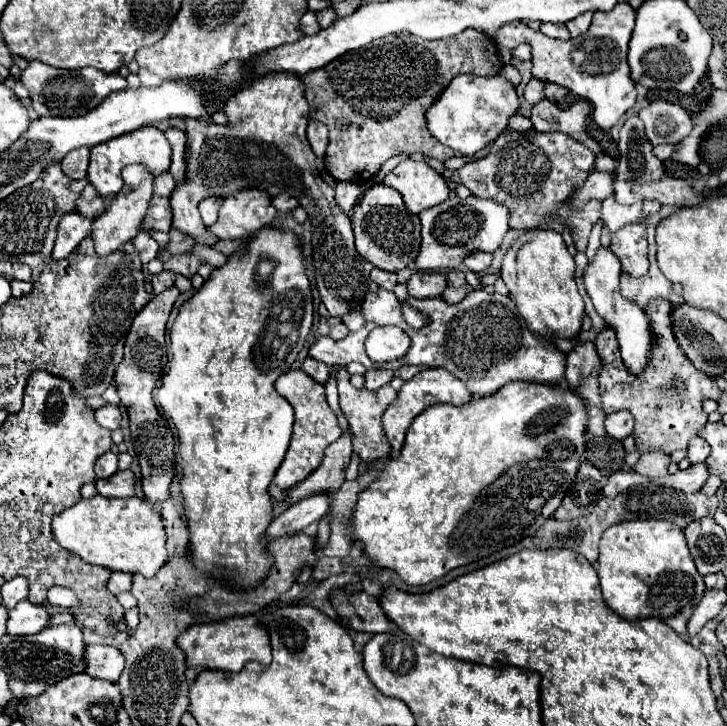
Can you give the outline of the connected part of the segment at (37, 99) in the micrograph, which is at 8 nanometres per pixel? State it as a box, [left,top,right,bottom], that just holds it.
[20,60,128,116]

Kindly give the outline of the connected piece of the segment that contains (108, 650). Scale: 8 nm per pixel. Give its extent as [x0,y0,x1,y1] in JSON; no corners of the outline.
[84,644,124,682]

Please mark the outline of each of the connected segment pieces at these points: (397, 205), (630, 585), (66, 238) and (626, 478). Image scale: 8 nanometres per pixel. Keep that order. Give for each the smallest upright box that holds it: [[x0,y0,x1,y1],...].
[[352,184,420,272],[598,520,706,634],[52,210,96,260],[604,472,648,498]]

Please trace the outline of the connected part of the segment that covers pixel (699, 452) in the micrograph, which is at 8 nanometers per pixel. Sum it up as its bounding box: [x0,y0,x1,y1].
[688,436,710,464]

